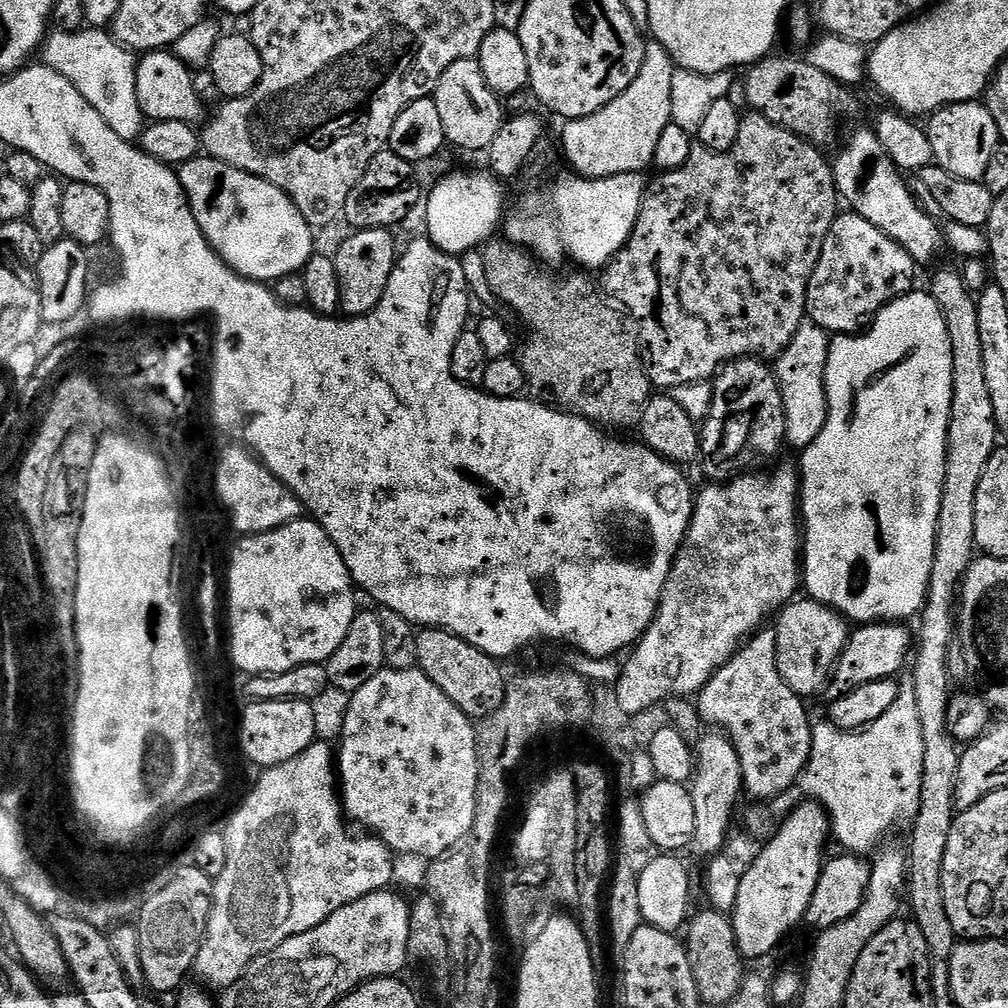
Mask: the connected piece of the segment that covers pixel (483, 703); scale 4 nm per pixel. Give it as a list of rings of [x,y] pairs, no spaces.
[[[426,628],[415,635],[420,671],[434,682],[434,686],[438,686],[438,690],[442,690],[442,694],[446,694],[446,698],[450,698],[450,702],[454,702],[454,706],[458,706],[458,710],[480,722],[504,705],[509,681],[504,678],[501,661],[497,657],[470,646],[470,642],[441,628]]]

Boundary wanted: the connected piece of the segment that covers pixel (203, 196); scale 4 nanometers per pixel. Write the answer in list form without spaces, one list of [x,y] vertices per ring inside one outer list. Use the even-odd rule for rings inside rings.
[[[197,158],[187,161],[178,168],[180,185],[194,218],[207,238],[208,245],[235,268],[237,274],[257,282],[274,282],[283,276],[303,273],[306,262],[314,254],[312,248],[313,228],[302,218],[298,206],[278,186],[266,182],[248,172],[238,170],[221,160]]]

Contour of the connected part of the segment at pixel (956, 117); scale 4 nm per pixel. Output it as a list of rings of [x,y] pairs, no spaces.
[[[983,102],[947,104],[927,117],[926,131],[933,161],[950,174],[967,180],[983,181],[990,154],[1001,143],[998,126],[994,126],[994,118],[990,118],[990,110]]]

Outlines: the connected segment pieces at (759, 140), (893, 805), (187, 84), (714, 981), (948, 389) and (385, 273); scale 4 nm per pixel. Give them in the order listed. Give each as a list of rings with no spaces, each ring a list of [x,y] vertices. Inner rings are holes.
[[[748,114],[741,119],[738,142],[734,142],[730,150],[712,152],[708,148],[694,146],[684,165],[678,166],[677,169],[661,171],[656,176],[657,180],[653,184],[651,181],[645,187],[644,201],[634,230],[624,249],[617,256],[613,256],[611,262],[603,269],[602,288],[621,309],[628,308],[629,317],[632,315],[634,319],[640,320],[638,340],[642,345],[648,379],[657,389],[671,390],[694,382],[711,381],[716,373],[732,360],[775,358],[786,350],[786,346],[790,346],[790,338],[794,338],[798,326],[806,319],[808,283],[814,274],[814,266],[818,266],[826,234],[830,234],[830,226],[838,215],[836,179],[832,173],[829,157],[824,157],[820,152],[823,151],[817,145],[803,140],[798,134],[783,128],[781,124],[770,122],[770,118]]]
[[[902,690],[898,702],[870,726],[857,732],[843,732],[827,722],[812,729],[812,745],[808,761],[798,781],[809,801],[820,805],[828,814],[830,832],[848,854],[868,854],[880,844],[880,839],[895,826],[904,811],[911,809],[922,794],[922,726],[918,723],[918,706],[911,690]]]
[[[171,51],[150,52],[139,57],[136,65],[136,93],[140,108],[149,121],[182,122],[193,126],[205,123],[201,89],[194,83],[189,65],[183,64]]]
[[[705,907],[705,912],[700,912],[691,917],[686,924],[686,947],[690,966],[694,974],[694,982],[700,991],[700,999],[705,1005],[719,1004],[725,1006],[735,998],[740,987],[743,986],[746,975],[746,961],[740,955],[732,921],[725,913],[716,911],[715,908]]]
[[[913,290],[907,296],[899,296],[877,312],[863,334],[840,334],[835,337],[830,346],[830,354],[826,362],[826,398],[828,399],[828,417],[822,434],[814,442],[810,442],[808,448],[799,453],[798,463],[798,499],[800,501],[800,518],[802,521],[802,588],[811,599],[832,608],[840,613],[845,620],[855,622],[857,625],[874,624],[877,622],[904,622],[907,616],[915,617],[924,607],[924,599],[928,597],[928,583],[930,582],[930,570],[934,566],[934,546],[936,545],[936,531],[938,530],[938,510],[942,502],[942,486],[946,474],[946,450],[948,449],[948,427],[950,426],[950,402],[952,401],[952,355],[950,354],[950,334],[946,334],[946,322],[942,318],[942,310],[938,310],[938,302],[927,292]]]
[[[362,228],[353,231],[334,252],[336,269],[338,270],[338,290],[340,291],[340,312],[345,317],[365,316],[372,312],[378,302],[382,302],[382,294],[386,294],[386,282],[390,282],[390,274],[398,259],[398,247],[393,233],[386,228]]]

